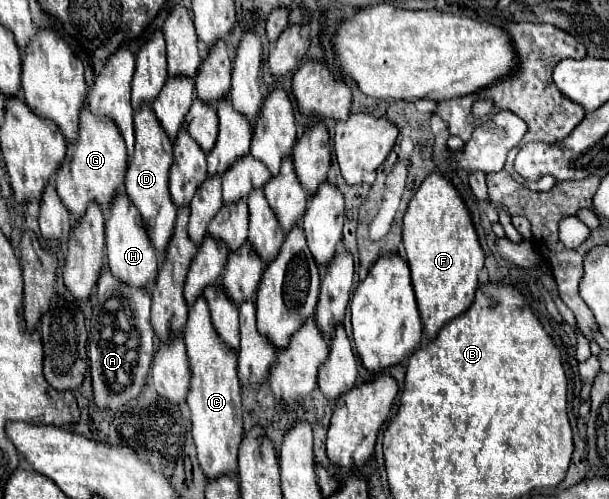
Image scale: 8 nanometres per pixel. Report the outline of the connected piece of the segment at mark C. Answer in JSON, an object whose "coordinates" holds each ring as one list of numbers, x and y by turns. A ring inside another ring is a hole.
{"coordinates":[[198,297,198,301,188,307,188,321,182,331,182,339,192,369,186,405,190,409,192,437,198,447,198,461,208,479,222,473,234,473,238,467,238,447,244,435,236,351,230,349,222,337,218,337,204,297]]}

